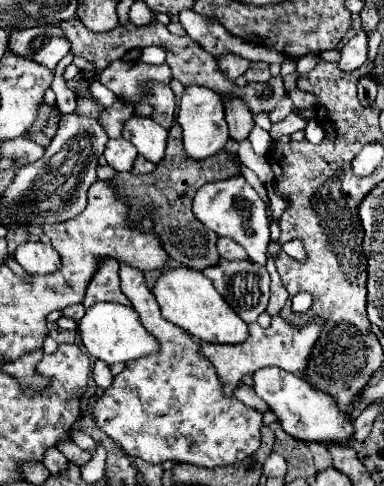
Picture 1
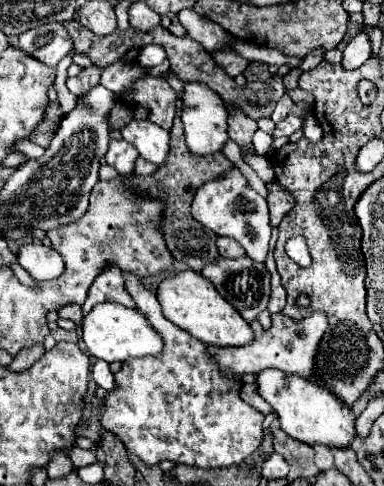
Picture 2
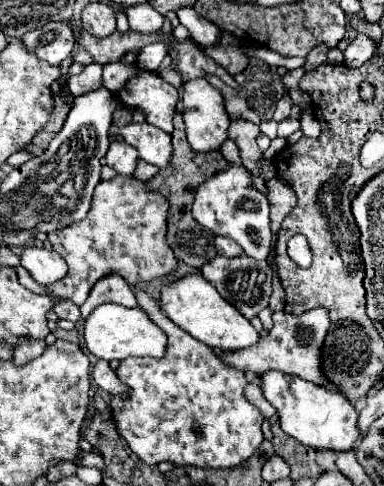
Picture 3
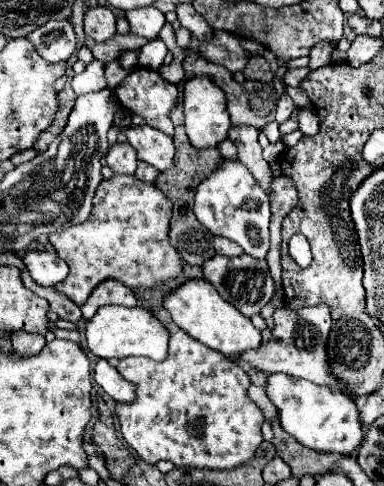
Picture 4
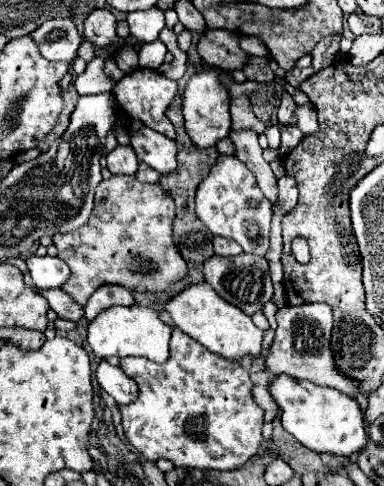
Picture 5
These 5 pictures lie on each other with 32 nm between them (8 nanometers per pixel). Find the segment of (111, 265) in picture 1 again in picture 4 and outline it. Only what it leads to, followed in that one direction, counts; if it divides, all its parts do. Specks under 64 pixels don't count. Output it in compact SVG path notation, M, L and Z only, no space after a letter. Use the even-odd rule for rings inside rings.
M104 280L104 284L98 284L92 290L92 296L82 306L82 318L88 320L90 316L94 316L96 308L100 308L104 304L138 306L140 302L138 302L138 298L134 296L134 292L126 284L120 284L120 280Z

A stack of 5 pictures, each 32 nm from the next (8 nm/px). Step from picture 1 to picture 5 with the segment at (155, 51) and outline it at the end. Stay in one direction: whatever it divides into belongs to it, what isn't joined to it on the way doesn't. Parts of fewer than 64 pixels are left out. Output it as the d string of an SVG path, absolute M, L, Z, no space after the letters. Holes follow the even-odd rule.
M154 40L154 42L148 42L148 44L142 44L138 54L140 54L140 66L146 66L146 68L154 68L158 70L164 62L164 56L166 56L166 46L162 40Z

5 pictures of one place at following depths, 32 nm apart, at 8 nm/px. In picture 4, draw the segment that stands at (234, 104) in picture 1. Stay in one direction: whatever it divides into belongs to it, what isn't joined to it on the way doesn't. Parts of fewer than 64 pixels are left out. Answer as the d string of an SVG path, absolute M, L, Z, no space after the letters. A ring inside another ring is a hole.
M244 124L244 126L232 126L228 132L228 138L238 146L238 160L252 172L260 188L266 194L270 194L272 172L268 162L264 162L262 158L262 148L258 146L258 134L260 134L258 128Z

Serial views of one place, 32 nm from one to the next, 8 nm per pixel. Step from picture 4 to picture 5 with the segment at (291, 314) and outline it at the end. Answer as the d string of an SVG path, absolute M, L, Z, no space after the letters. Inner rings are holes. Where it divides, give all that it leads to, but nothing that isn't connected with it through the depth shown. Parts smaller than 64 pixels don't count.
M302 304L284 306L276 312L276 336L266 354L268 370L272 374L288 374L292 378L310 380L318 386L336 388L348 396L358 394L358 384L336 372L334 358L330 352L330 332L332 332L332 308L328 304Z

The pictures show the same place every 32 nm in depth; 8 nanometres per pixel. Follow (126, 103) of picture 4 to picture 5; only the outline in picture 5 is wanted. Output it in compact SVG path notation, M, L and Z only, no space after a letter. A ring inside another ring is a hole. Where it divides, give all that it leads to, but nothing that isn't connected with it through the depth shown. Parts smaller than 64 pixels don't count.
M136 68L134 72L126 74L118 84L116 88L112 90L120 110L124 114L128 114L130 118L140 118L148 128L152 130L158 130L162 134L166 134L168 138L174 140L174 126L172 122L168 120L166 116L166 110L170 108L170 102L176 98L178 94L178 84L164 78L158 70L150 70L150 68Z

